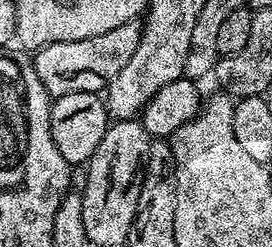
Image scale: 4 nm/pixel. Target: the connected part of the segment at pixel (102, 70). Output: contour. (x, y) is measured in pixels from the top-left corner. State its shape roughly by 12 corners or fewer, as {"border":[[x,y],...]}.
{"border":[[138,21],[33,56],[50,97],[101,94],[131,62]]}

